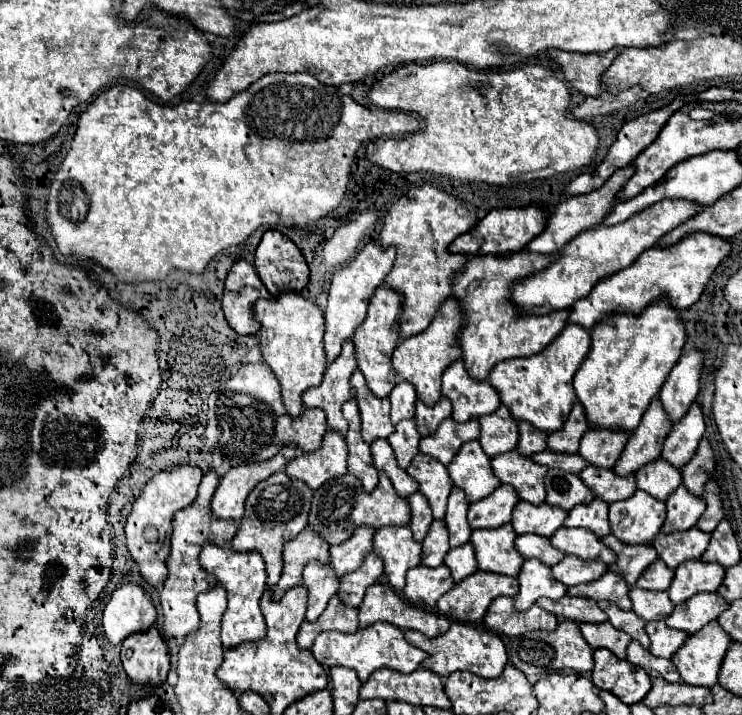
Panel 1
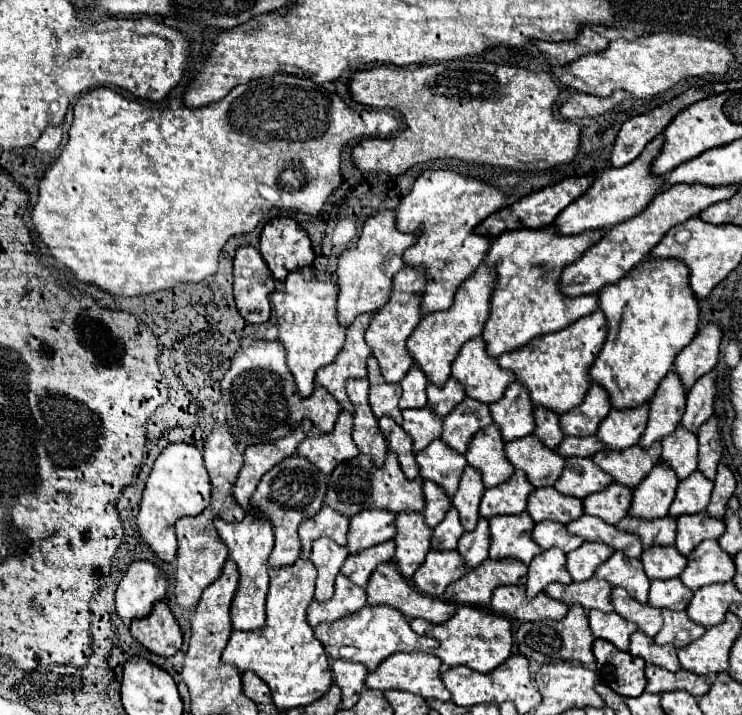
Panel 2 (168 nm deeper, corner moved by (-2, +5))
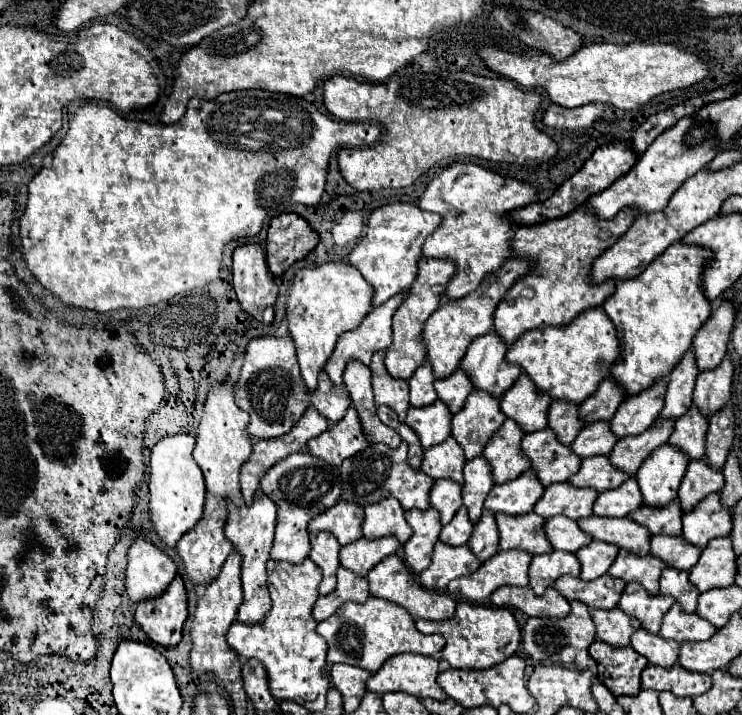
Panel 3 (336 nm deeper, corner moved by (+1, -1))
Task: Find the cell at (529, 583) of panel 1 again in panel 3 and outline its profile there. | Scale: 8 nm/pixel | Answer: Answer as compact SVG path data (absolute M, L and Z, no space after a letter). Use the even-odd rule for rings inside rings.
M552 551L548 555L534 555L530 563L530 587L536 595L544 595L546 587L550 587L560 575L580 575L580 561L574 553Z

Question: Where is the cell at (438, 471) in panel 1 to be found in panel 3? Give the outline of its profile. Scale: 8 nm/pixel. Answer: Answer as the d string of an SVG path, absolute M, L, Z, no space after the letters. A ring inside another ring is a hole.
M448 437L444 443L426 449L420 469L432 479L454 479L458 483L464 483L462 479L464 463L466 463L464 451L460 451L456 439Z

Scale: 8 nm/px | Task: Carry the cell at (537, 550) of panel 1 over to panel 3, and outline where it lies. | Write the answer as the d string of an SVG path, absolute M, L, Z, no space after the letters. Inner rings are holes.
M556 515L546 521L546 537L554 545L554 549L568 551L568 553L578 551L580 547L584 547L592 541L592 537L588 533L580 531L578 521L568 519L564 515Z

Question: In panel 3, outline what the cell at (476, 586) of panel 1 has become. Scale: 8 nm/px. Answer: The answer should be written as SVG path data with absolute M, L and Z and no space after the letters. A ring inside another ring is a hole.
M498 551L484 561L476 573L454 579L448 585L448 593L456 597L456 601L486 603L502 585L526 587L530 561L532 555L526 555L526 551Z

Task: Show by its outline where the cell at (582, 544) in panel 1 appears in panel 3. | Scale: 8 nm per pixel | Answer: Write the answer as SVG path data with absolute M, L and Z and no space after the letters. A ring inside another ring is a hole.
M584 517L578 521L580 527L590 533L598 541L606 541L612 545L618 545L622 549L628 549L636 555L648 555L650 553L650 537L644 527L638 523L632 523L632 519L604 519L604 517Z

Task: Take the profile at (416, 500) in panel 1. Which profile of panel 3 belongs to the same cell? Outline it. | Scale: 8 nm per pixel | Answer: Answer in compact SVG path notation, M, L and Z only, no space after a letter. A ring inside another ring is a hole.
M438 479L430 493L430 505L440 511L440 519L446 525L462 505L462 487L450 479Z

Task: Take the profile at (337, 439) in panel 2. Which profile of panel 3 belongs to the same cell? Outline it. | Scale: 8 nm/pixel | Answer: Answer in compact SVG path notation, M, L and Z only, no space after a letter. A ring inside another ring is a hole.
M352 405L338 423L308 443L310 453L330 465L340 465L344 459L356 455L364 447L368 447L368 439Z

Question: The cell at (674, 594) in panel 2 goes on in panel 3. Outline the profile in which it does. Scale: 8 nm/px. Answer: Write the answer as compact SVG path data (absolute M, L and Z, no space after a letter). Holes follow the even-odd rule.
M666 567L662 571L662 579L660 579L660 593L672 595L686 613L696 611L700 591L696 591L696 587L692 587L686 571L676 571L674 567Z

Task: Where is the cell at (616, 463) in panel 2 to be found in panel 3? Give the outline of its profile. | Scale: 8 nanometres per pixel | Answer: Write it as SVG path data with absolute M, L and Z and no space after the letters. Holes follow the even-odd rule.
M664 419L664 423L654 423L648 427L642 435L628 435L616 443L616 447L610 453L610 461L614 467L620 467L628 475L636 475L638 467L644 463L644 459L660 445L668 443L672 435L674 419Z

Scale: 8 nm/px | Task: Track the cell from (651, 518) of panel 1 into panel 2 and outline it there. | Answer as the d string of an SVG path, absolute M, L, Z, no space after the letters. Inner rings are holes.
M655 465L651 473L633 489L633 499L629 507L629 517L653 521L667 515L673 503L679 479L665 465Z

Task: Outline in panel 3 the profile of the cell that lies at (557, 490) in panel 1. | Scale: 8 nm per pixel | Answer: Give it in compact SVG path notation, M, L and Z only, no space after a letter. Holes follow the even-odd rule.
M596 455L582 459L580 471L570 477L570 483L576 487L594 487L596 491L606 491L620 487L630 475L624 475L618 467L608 463L608 455Z

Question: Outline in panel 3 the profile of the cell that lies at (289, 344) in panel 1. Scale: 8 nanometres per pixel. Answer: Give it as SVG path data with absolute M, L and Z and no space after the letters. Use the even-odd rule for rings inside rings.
M330 261L320 267L300 269L288 295L288 327L296 345L300 371L308 389L316 389L318 373L334 351L336 339L356 329L372 307L372 285L346 261Z

